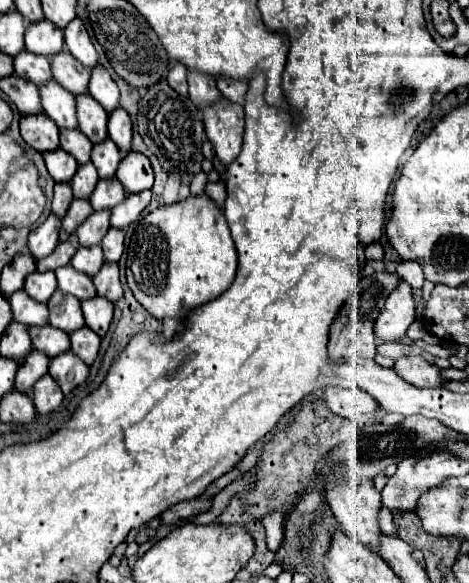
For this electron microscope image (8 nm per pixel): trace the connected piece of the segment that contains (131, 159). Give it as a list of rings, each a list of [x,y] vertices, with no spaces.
[[[129,152],[117,168],[117,180],[123,184],[127,194],[139,194],[141,190],[151,190],[153,170],[147,156]]]

